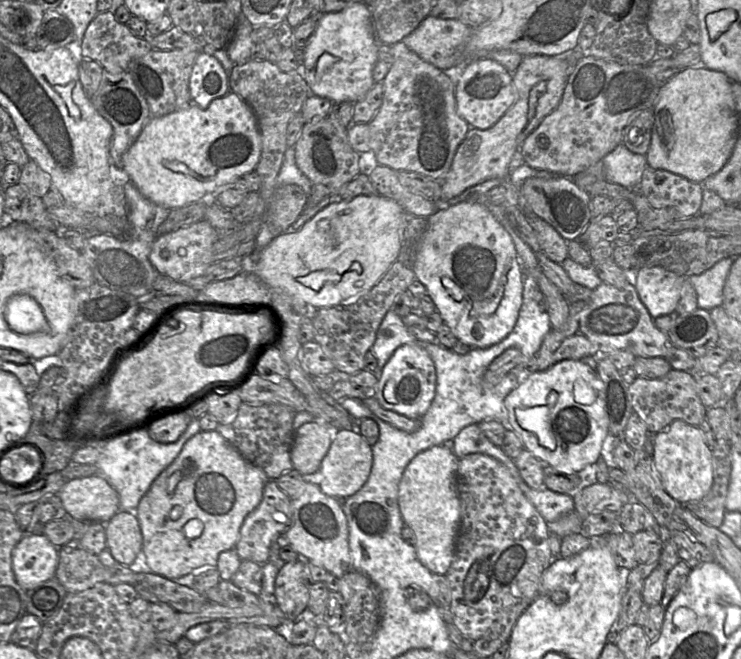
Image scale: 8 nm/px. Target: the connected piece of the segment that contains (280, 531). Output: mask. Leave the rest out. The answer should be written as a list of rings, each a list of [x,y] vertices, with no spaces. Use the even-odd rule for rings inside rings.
[[[269,480],[264,487],[262,501],[243,521],[235,550],[241,560],[249,560],[263,565],[269,561],[272,544],[280,536],[288,532],[292,526],[293,511],[291,509],[291,498],[279,488],[275,480]],[[275,511],[281,511],[286,514],[290,519],[289,524],[275,521],[272,516]]]

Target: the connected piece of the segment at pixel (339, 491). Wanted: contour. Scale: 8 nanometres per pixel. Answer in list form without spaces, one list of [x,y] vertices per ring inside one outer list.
[[[347,429],[334,431],[330,448],[321,462],[317,482],[327,496],[345,500],[359,491],[368,480],[372,468],[372,446],[358,432]]]

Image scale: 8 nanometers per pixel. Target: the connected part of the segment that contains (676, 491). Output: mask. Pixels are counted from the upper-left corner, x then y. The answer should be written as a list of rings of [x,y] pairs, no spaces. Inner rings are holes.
[[[675,420],[654,435],[653,465],[660,481],[676,501],[687,504],[701,500],[713,484],[713,456],[702,431],[683,420]]]

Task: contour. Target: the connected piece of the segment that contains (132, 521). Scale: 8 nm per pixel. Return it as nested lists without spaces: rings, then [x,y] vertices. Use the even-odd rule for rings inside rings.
[[[119,510],[105,523],[106,545],[113,558],[125,566],[138,566],[142,560],[143,536],[138,518]]]

